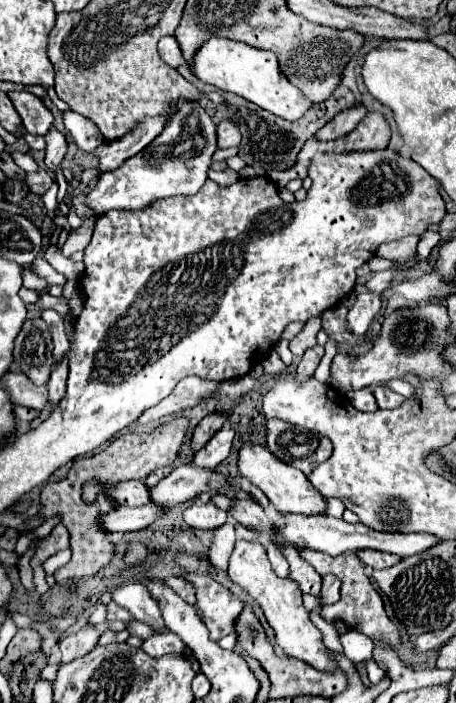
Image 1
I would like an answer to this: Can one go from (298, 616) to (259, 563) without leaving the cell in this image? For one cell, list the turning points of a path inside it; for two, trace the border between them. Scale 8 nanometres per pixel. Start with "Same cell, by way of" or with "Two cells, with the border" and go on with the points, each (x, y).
Same cell, by way of (286, 608)

